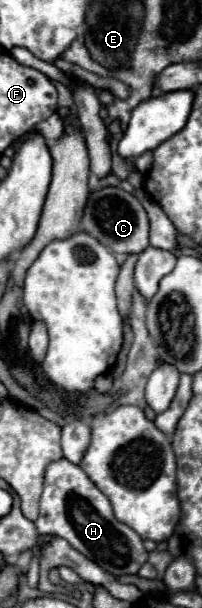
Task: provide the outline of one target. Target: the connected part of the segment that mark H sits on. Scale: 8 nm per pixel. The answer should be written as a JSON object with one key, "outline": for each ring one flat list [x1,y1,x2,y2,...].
{"outline":[[64,457,46,467,44,491,40,497,40,517,34,521,34,525,40,535,62,535,74,549,116,577,136,575,148,559,148,551,144,549,140,535,114,517,108,497,78,465]]}

